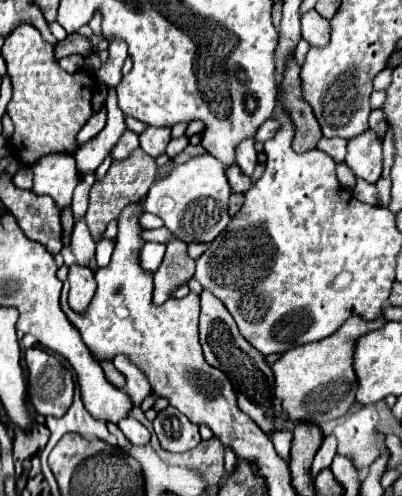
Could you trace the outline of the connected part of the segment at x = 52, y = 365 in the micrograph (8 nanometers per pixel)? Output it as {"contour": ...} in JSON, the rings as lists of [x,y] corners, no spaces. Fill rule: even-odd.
{"contour":[[[43,349],[25,351],[27,395],[43,417],[63,417],[73,401],[73,377],[57,357]]]}

